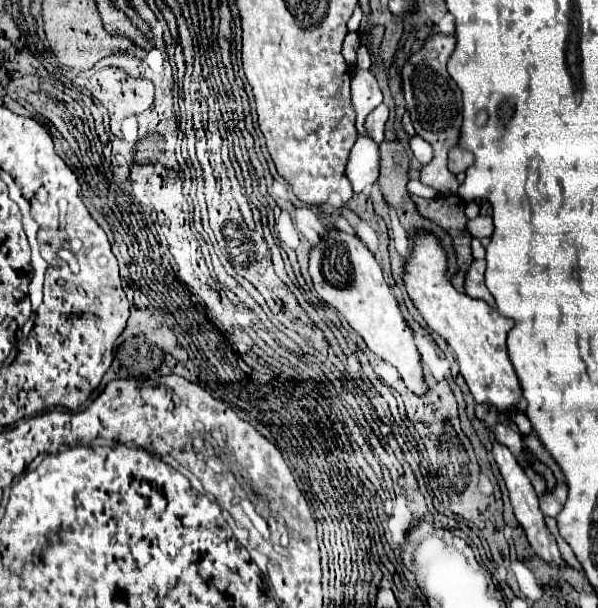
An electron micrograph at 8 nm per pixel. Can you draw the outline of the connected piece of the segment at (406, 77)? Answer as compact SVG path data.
M431 34L425 44L411 54L411 58L403 64L401 68L401 82L403 82L403 92L407 100L407 110L411 114L415 132L433 146L433 160L421 168L419 180L425 186L435 188L441 194L457 194L456 176L448 169L448 153L459 138L459 128L461 128L461 92L457 84L451 80L451 76L445 70L447 58L451 56L455 48L455 36L445 36L445 34Z

